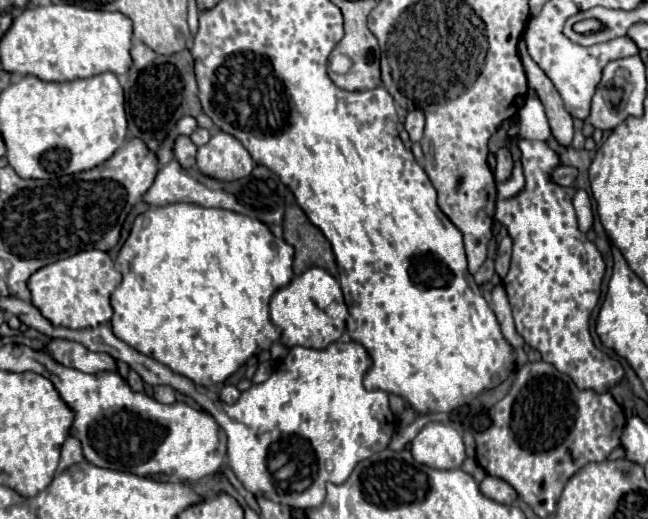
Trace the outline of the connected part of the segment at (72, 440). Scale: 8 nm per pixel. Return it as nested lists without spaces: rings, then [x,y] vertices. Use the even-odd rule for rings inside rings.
[[[70,436],[64,446],[62,446],[62,454],[60,454],[60,464],[58,464],[58,470],[56,472],[64,472],[66,468],[70,468],[72,464],[78,464],[82,462],[84,456],[82,456],[82,448],[80,448],[80,442],[76,436]]]

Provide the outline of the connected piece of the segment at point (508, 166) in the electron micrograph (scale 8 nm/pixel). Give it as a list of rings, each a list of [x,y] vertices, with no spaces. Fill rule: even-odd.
[[[502,146],[498,152],[496,152],[496,170],[494,170],[494,176],[496,176],[496,182],[504,182],[510,178],[510,172],[512,172],[512,152],[508,146]]]

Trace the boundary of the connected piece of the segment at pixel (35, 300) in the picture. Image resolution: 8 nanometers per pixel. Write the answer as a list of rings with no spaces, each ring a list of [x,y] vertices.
[[[84,250],[70,258],[58,260],[34,272],[28,280],[32,304],[54,326],[64,328],[94,328],[112,318],[110,294],[120,284],[122,274],[116,270],[112,258],[102,250]]]

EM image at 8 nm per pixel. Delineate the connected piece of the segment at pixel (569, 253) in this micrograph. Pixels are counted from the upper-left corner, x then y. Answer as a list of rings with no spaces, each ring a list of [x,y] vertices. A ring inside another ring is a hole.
[[[522,140],[518,147],[522,152],[522,168],[526,186],[520,194],[516,194],[510,200],[498,200],[496,204],[496,220],[506,226],[514,246],[512,246],[512,264],[502,280],[514,322],[518,334],[526,340],[526,344],[542,354],[542,360],[548,364],[554,364],[560,372],[568,374],[574,384],[582,390],[594,390],[598,394],[608,392],[616,384],[624,380],[624,368],[620,362],[606,356],[602,350],[594,346],[594,340],[590,336],[590,314],[596,308],[600,300],[600,286],[604,280],[606,264],[602,260],[602,254],[598,248],[578,230],[576,212],[572,206],[572,198],[576,194],[576,188],[558,186],[552,182],[552,172],[560,164],[560,156],[542,141]]]

